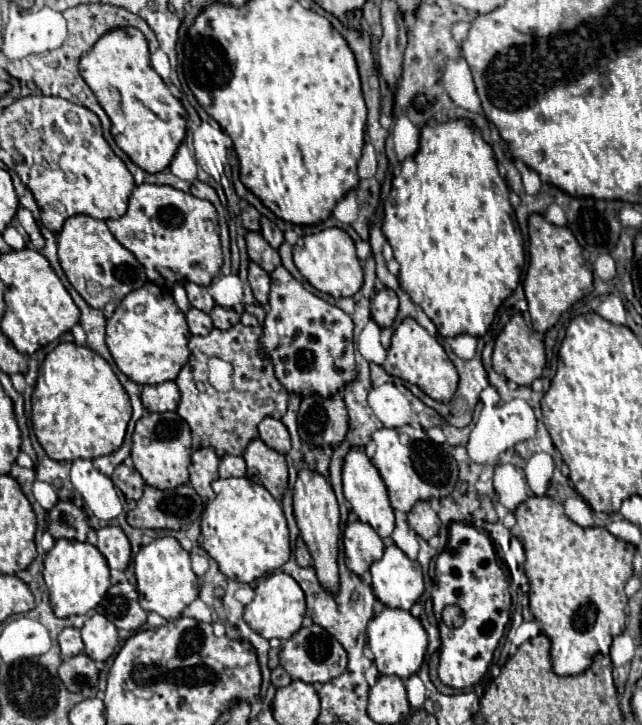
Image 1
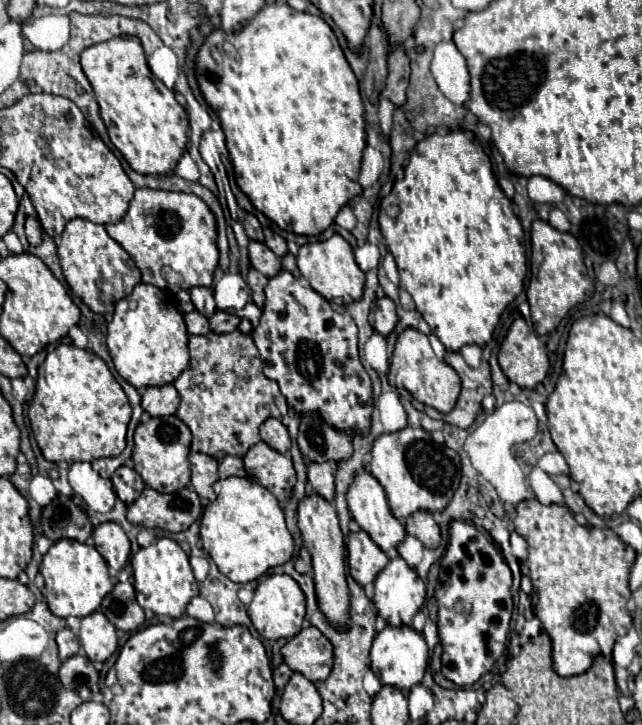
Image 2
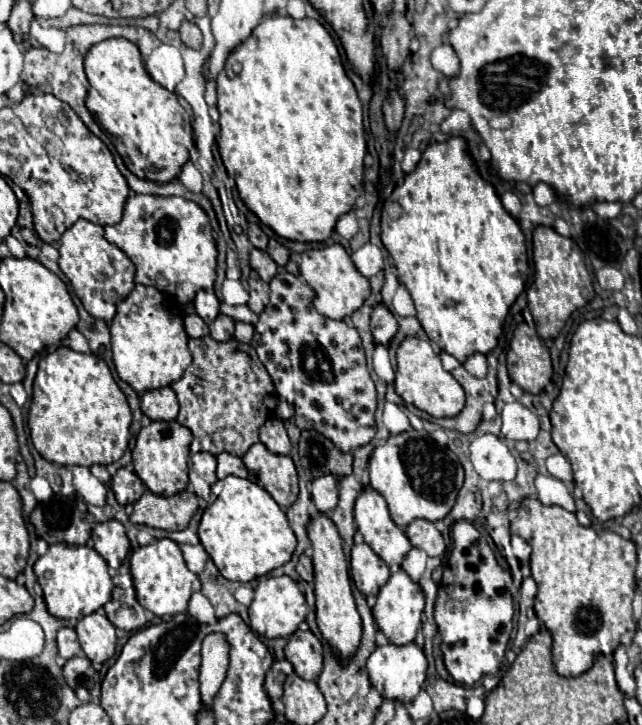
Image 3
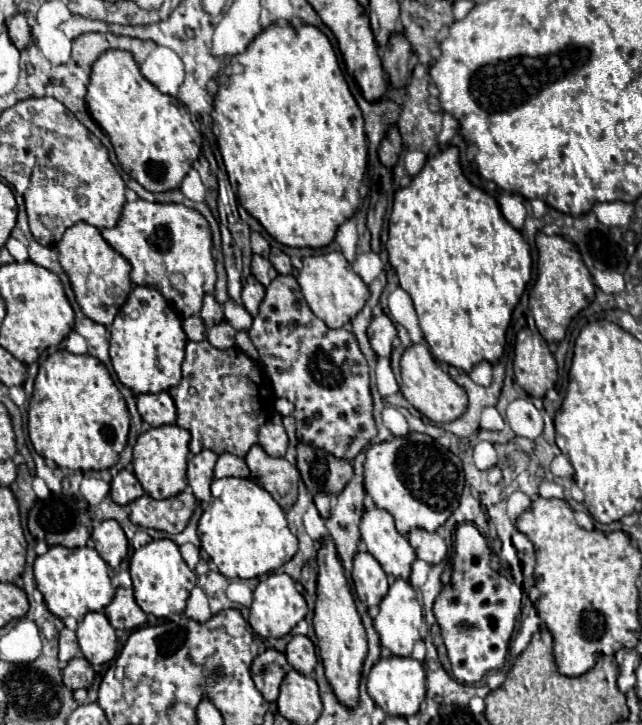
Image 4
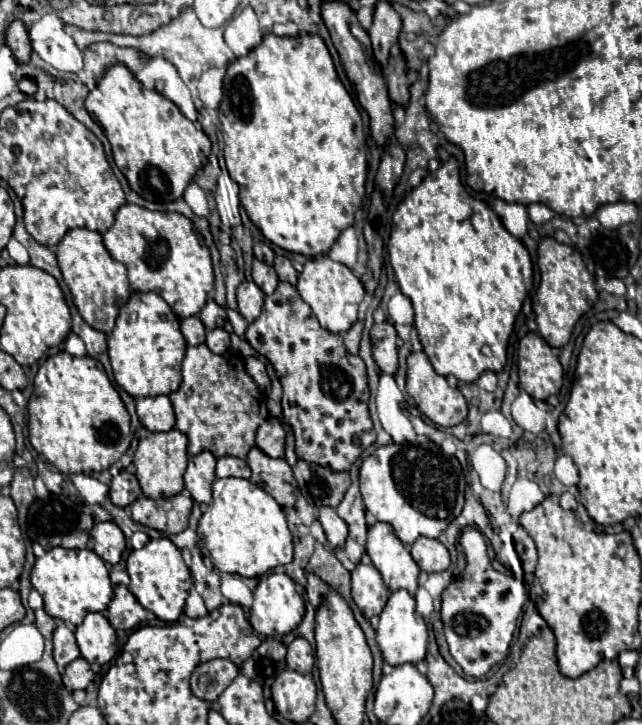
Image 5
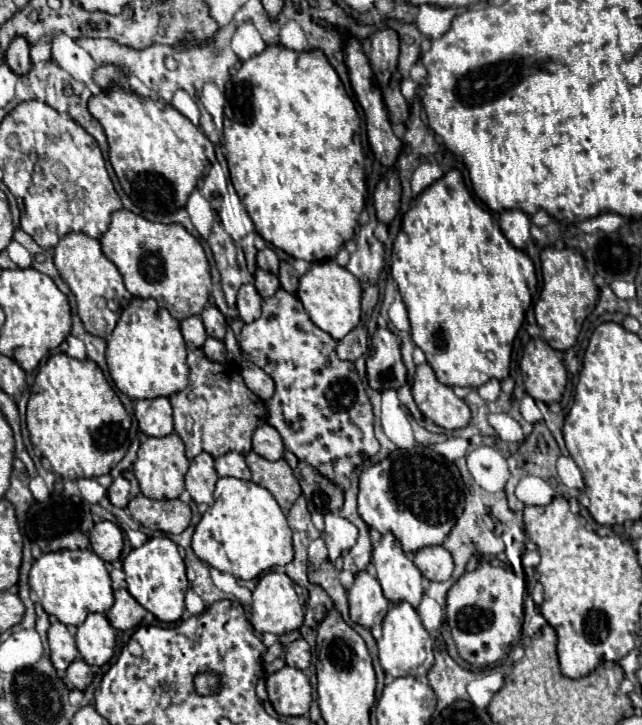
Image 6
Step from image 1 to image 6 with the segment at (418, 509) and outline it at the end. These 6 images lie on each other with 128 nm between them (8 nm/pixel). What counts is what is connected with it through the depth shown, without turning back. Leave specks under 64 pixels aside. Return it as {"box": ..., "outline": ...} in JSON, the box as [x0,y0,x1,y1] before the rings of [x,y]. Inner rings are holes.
{"box":[414,546,454,582],"outline":[[[444,546],[422,548],[420,552],[414,554],[414,564],[422,572],[422,576],[428,578],[430,582],[444,582],[452,576],[454,570],[452,556]]]}

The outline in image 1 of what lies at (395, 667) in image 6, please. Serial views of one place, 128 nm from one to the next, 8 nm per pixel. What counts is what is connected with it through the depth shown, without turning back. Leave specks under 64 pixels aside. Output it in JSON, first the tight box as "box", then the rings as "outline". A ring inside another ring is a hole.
{"box":[370,546,424,610],"outline":[[[388,546],[382,560],[370,568],[374,596],[388,608],[410,610],[424,592],[422,568],[398,546]]]}

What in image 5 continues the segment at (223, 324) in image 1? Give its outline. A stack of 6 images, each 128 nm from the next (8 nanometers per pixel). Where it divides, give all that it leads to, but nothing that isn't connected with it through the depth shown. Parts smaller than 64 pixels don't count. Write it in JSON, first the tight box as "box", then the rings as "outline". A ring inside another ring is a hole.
{"box":[206,328,230,354],"outline":[[[222,328],[206,332],[206,346],[214,354],[226,354],[228,348],[230,348],[230,334],[226,330],[222,330]]]}

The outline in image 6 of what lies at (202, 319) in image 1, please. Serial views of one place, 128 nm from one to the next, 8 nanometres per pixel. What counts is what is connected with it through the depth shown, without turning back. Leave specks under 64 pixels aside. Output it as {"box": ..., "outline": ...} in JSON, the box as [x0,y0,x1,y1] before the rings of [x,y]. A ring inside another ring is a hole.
{"box":[180,316,208,350],"outline":[[[200,316],[184,318],[184,320],[180,322],[180,326],[182,326],[182,336],[184,336],[184,340],[186,340],[188,350],[198,350],[198,348],[202,348],[202,344],[204,344],[206,338],[208,338],[208,334],[206,334],[206,330],[204,330],[204,324],[202,324]]]}

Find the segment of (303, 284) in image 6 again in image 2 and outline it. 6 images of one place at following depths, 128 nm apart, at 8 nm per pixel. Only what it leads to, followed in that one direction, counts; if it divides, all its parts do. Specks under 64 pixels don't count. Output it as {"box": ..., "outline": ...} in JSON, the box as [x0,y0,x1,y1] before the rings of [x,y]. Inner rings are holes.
{"box":[296,234,364,306],"outline":[[[334,234],[332,238],[324,240],[324,242],[314,242],[314,244],[304,244],[296,256],[298,260],[298,268],[300,274],[310,282],[310,286],[322,294],[328,302],[336,304],[336,306],[348,306],[356,300],[362,298],[364,294],[364,272],[358,268],[356,260],[354,260],[354,252],[350,248],[350,244]]]}

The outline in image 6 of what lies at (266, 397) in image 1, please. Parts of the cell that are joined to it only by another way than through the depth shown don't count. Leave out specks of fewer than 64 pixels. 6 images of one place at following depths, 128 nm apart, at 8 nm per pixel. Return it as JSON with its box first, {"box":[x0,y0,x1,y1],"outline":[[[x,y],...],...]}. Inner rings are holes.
{"box":[170,350,266,460],"outline":[[[202,350],[188,352],[190,384],[170,396],[174,408],[174,432],[186,444],[186,458],[194,460],[200,452],[208,452],[214,458],[226,452],[248,454],[252,450],[252,434],[258,424],[266,422],[264,400],[252,394],[240,372],[230,364],[212,364]],[[194,396],[194,400],[190,400]]]}

